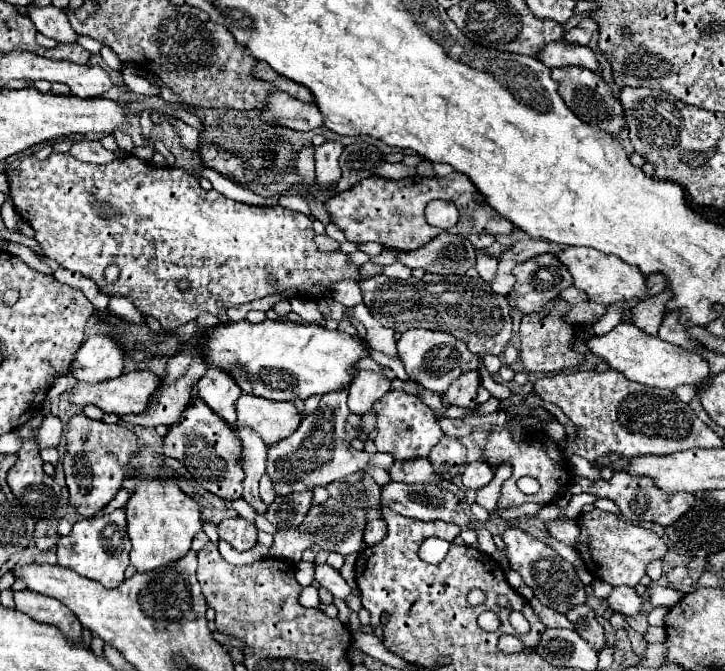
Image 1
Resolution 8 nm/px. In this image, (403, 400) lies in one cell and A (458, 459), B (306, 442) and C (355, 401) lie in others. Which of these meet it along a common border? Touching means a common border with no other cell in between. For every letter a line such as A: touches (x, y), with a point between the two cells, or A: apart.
A: touches (434, 445)
B: touches (387, 452)
C: touches (378, 399)

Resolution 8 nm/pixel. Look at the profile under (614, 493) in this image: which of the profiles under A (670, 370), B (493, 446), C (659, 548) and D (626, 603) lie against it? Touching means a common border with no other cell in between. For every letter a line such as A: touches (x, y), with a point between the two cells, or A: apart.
A: apart
B: touches (570, 483)
C: touches (624, 519)
D: apart

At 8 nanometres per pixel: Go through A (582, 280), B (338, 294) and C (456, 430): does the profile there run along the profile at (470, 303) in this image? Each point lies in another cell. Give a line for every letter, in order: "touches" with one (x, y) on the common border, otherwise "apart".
A: apart
B: touches (361, 291)
C: apart

